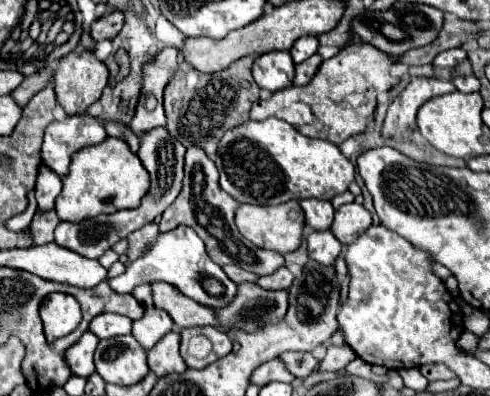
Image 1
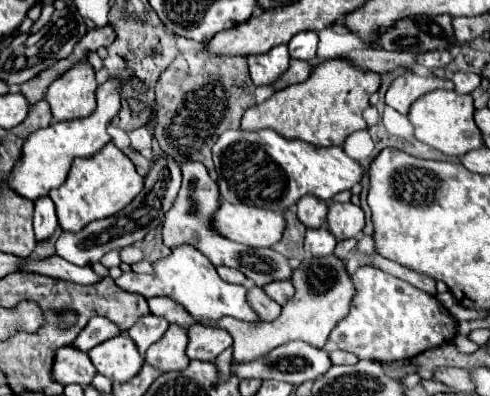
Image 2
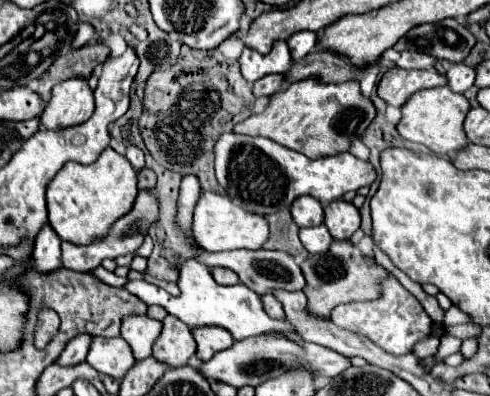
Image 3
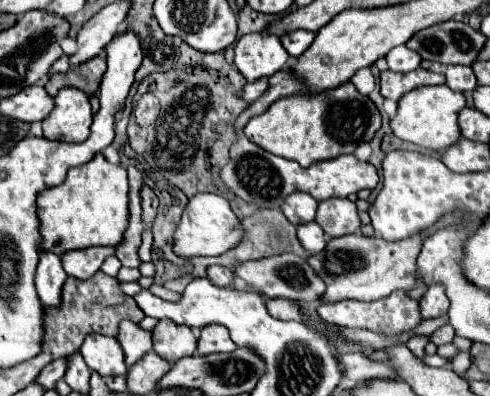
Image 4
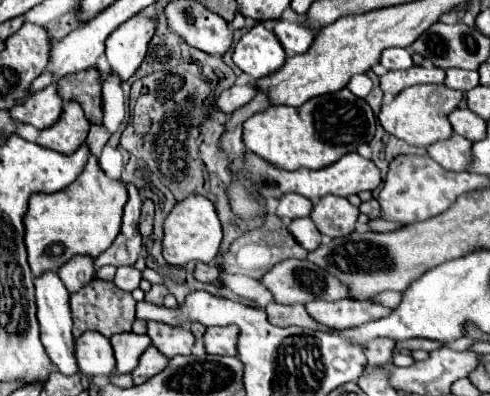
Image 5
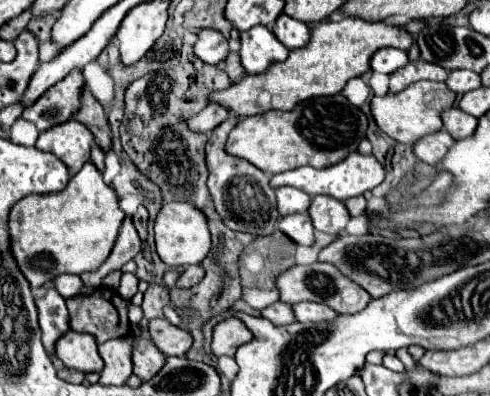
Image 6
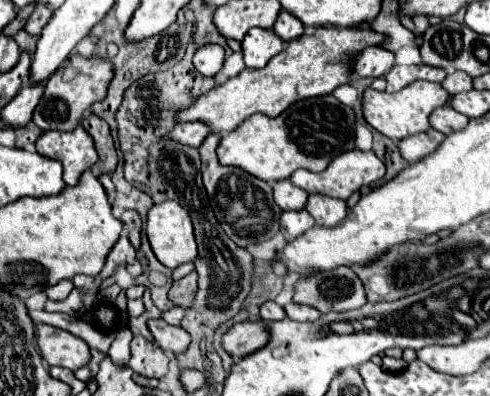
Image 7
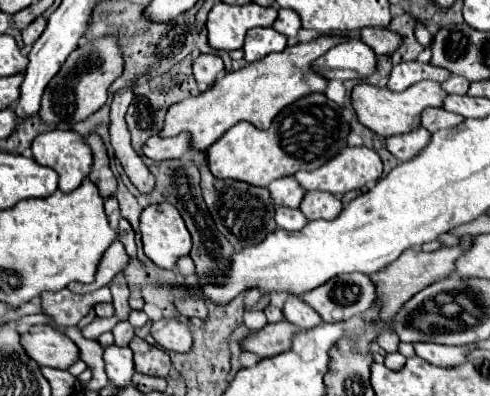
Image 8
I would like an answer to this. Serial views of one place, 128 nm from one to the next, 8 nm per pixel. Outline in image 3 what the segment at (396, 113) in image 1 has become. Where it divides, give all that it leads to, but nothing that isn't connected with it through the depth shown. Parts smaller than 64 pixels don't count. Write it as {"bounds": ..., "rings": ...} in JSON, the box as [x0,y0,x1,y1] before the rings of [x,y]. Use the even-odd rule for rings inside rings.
{"bounds":[378,68,446,106],"rings":[[[392,68],[388,70],[380,84],[378,84],[378,96],[390,104],[390,106],[404,106],[404,102],[418,90],[434,88],[434,86],[446,86],[446,76],[438,74],[436,70],[404,70],[404,68]]]}

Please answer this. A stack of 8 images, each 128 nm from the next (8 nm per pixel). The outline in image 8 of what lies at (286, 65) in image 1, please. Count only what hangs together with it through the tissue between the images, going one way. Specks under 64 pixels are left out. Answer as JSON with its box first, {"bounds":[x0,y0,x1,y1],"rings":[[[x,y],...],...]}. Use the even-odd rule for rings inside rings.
{"bounds":[244,28,286,62],"rings":[[[252,28],[244,40],[244,60],[258,62],[272,52],[282,52],[286,48],[284,34],[274,28]]]}

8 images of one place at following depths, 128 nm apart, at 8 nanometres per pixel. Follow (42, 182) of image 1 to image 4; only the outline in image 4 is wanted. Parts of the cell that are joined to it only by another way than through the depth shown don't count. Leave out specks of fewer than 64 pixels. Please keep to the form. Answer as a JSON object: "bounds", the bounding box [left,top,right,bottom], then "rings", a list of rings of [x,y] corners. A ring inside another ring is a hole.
{"bounds":[36,250,66,306],"rings":[[[48,250],[40,252],[40,262],[36,270],[36,288],[42,300],[42,306],[58,306],[60,304],[60,290],[66,280],[66,272],[62,268],[60,256]]]}

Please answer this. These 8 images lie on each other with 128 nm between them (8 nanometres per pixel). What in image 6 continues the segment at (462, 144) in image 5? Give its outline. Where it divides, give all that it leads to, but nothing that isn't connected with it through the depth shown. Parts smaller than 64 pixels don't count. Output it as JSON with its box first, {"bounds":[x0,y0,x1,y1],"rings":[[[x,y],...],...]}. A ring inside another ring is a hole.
{"bounds":[414,130,456,166],"rings":[[[440,130],[440,132],[436,132],[436,134],[428,134],[428,136],[420,138],[420,140],[414,144],[414,154],[416,154],[416,158],[422,160],[422,162],[426,162],[426,164],[430,164],[430,166],[438,166],[438,164],[444,160],[446,152],[454,146],[454,142],[456,142],[456,140],[454,140],[448,132]]]}

